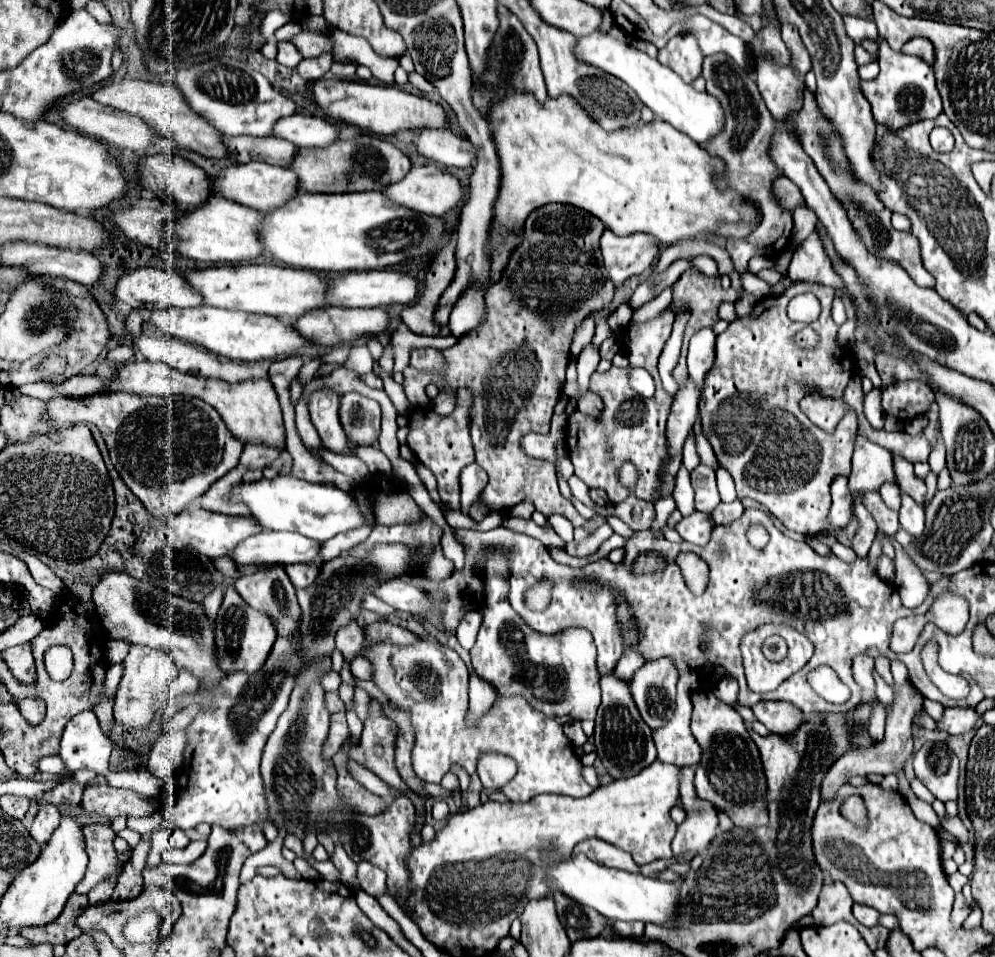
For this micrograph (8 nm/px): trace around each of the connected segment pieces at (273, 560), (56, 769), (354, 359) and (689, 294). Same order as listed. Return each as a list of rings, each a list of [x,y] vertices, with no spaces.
[[[262,530],[256,536],[240,542],[226,556],[234,564],[250,566],[250,564],[294,564],[294,562],[310,562],[318,556],[320,542],[310,542],[310,538],[302,538],[302,534],[294,532],[272,532]]]
[[[44,756],[44,758],[38,758],[38,764],[36,764],[38,772],[48,772],[48,774],[64,774],[64,764],[58,756]]]
[[[366,344],[352,346],[350,358],[346,360],[346,368],[354,370],[358,374],[368,374],[372,370],[372,364],[374,364],[374,358],[372,358],[372,354],[370,354]]]
[[[692,268],[692,270],[686,270],[686,272],[678,278],[678,282],[674,284],[674,300],[672,300],[672,302],[688,302],[688,306],[690,306],[690,310],[692,310],[692,316],[690,316],[690,322],[688,322],[688,326],[686,326],[686,334],[684,334],[682,356],[680,356],[680,360],[678,360],[678,364],[676,364],[674,372],[672,372],[674,380],[678,382],[678,386],[682,386],[682,384],[686,382],[684,378],[688,376],[688,372],[686,372],[686,350],[688,350],[688,342],[690,342],[690,338],[692,338],[698,330],[714,326],[714,322],[718,320],[718,306],[720,306],[722,302],[736,302],[736,300],[740,300],[742,296],[744,296],[744,291],[735,290],[732,287],[728,290],[722,290],[718,276],[710,278],[710,276],[698,272],[698,270],[694,270],[694,268]]]

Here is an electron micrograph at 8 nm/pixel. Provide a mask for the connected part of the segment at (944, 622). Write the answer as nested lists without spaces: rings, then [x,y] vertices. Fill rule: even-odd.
[[[944,590],[940,596],[934,598],[934,604],[924,614],[926,622],[936,624],[940,630],[951,635],[961,633],[968,624],[969,605],[968,600],[956,592]]]

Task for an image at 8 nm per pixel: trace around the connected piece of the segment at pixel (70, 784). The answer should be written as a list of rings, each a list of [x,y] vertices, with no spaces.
[[[92,770],[76,772],[70,780],[62,782],[54,790],[46,792],[42,796],[40,804],[46,804],[46,802],[52,802],[56,806],[60,806],[60,804],[78,804],[82,800],[82,792],[84,792],[86,784],[90,784],[94,780],[94,776],[96,776],[96,772],[92,772]]]

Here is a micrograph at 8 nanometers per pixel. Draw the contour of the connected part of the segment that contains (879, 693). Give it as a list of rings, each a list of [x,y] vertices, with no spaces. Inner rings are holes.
[[[875,669],[874,680],[876,682],[876,696],[883,703],[886,713],[888,714],[888,707],[894,698],[893,689],[885,683]]]

